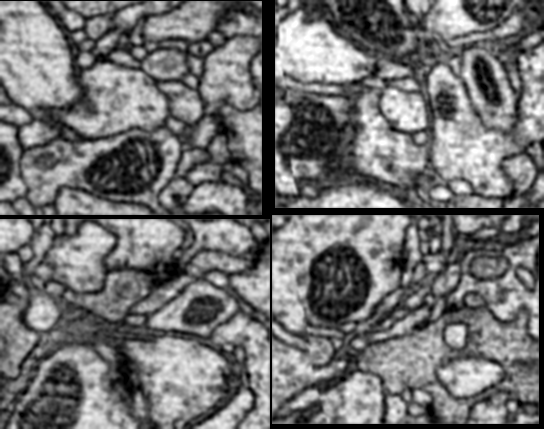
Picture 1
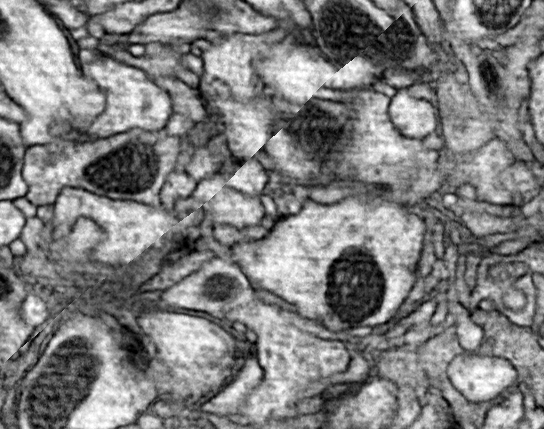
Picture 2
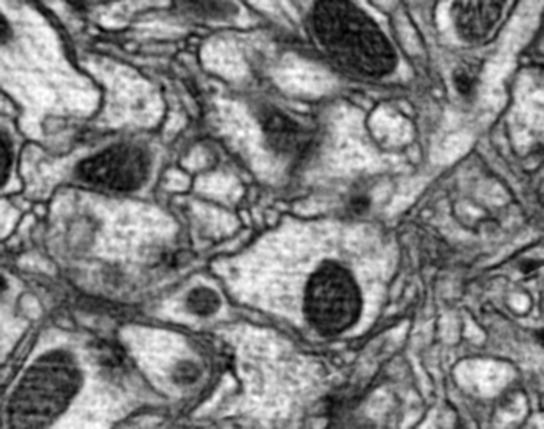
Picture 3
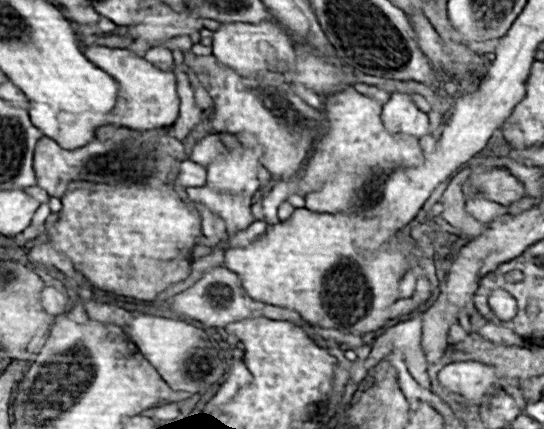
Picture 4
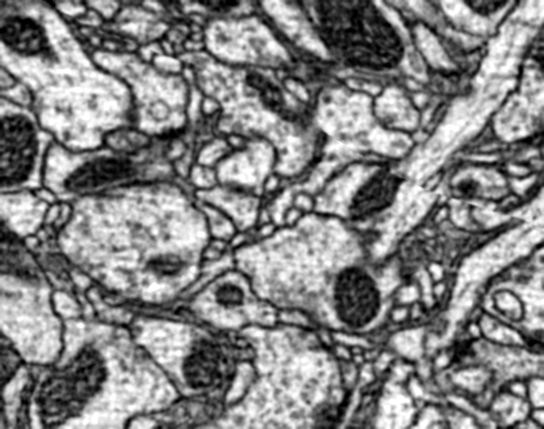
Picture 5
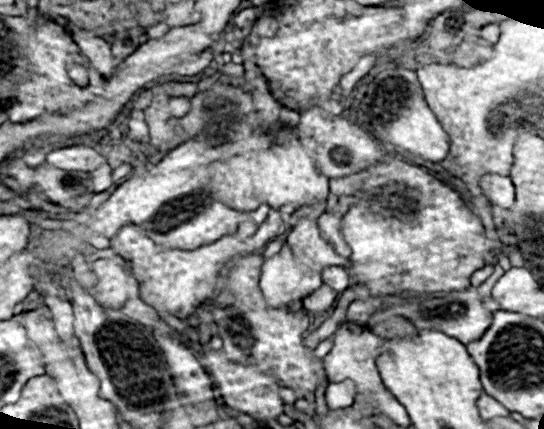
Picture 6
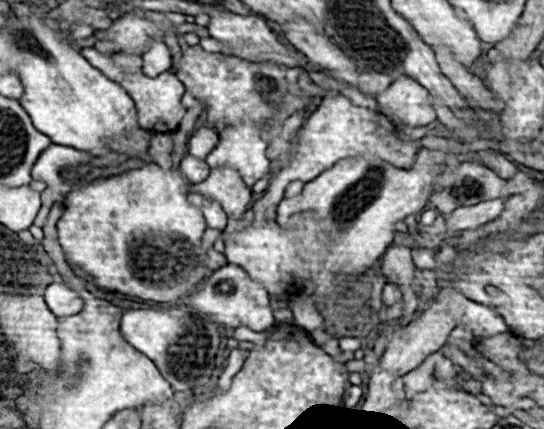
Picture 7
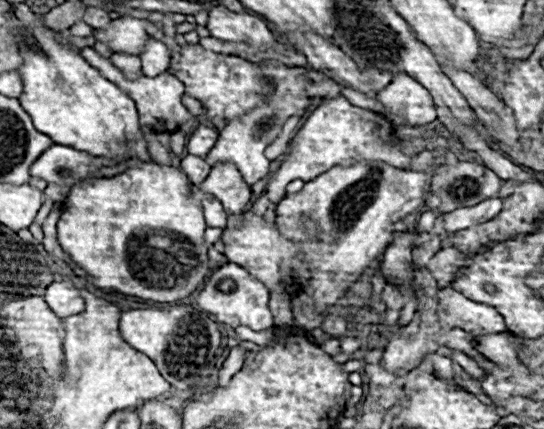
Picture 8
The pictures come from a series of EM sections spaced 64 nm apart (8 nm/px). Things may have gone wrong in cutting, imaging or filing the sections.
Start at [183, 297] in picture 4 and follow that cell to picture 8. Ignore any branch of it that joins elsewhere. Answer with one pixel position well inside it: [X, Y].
[234, 297]

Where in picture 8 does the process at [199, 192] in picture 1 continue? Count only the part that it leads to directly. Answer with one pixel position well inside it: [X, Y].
[242, 141]

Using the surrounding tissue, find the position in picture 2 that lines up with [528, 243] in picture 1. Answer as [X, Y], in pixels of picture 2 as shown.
[543, 248]

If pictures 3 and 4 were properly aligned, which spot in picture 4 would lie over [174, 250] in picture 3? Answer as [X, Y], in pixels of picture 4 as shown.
[188, 244]

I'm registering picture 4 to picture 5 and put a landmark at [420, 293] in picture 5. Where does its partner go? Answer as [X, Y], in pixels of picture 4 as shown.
[411, 289]

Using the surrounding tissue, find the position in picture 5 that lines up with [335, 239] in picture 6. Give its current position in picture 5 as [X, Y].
[214, 212]

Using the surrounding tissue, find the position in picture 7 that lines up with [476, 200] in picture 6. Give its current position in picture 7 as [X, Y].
[80, 284]

